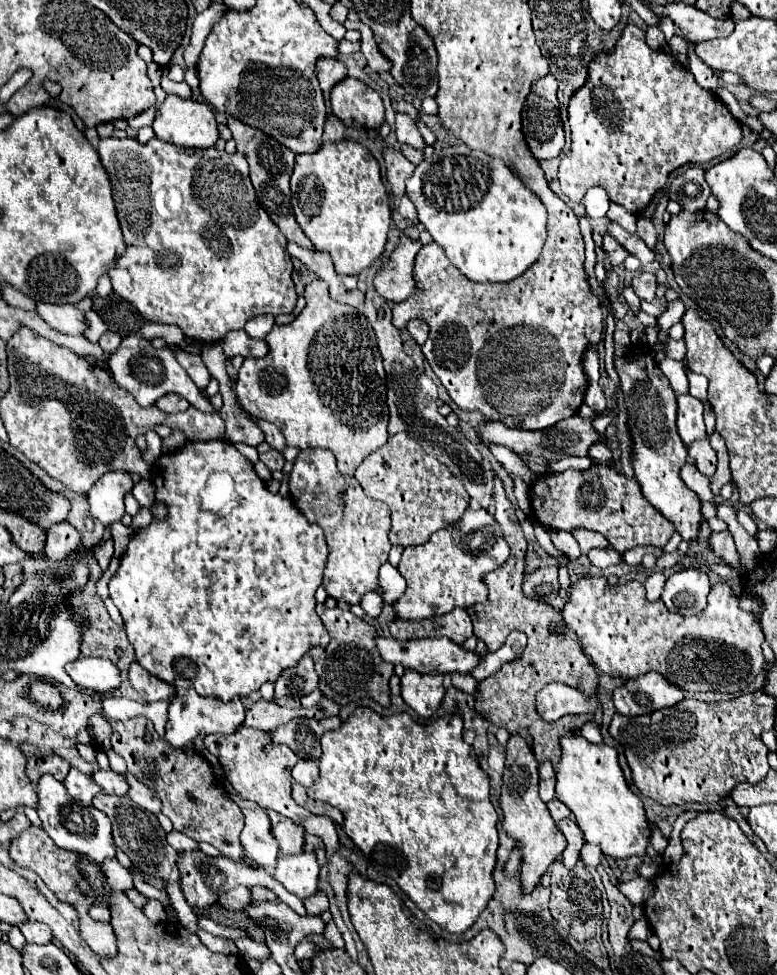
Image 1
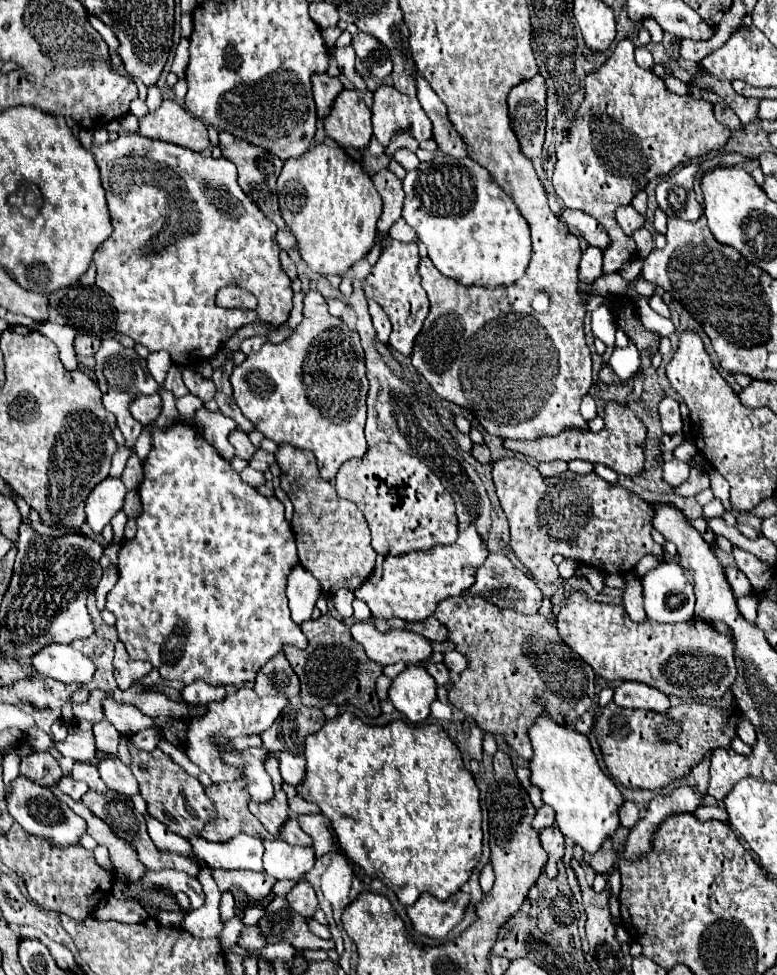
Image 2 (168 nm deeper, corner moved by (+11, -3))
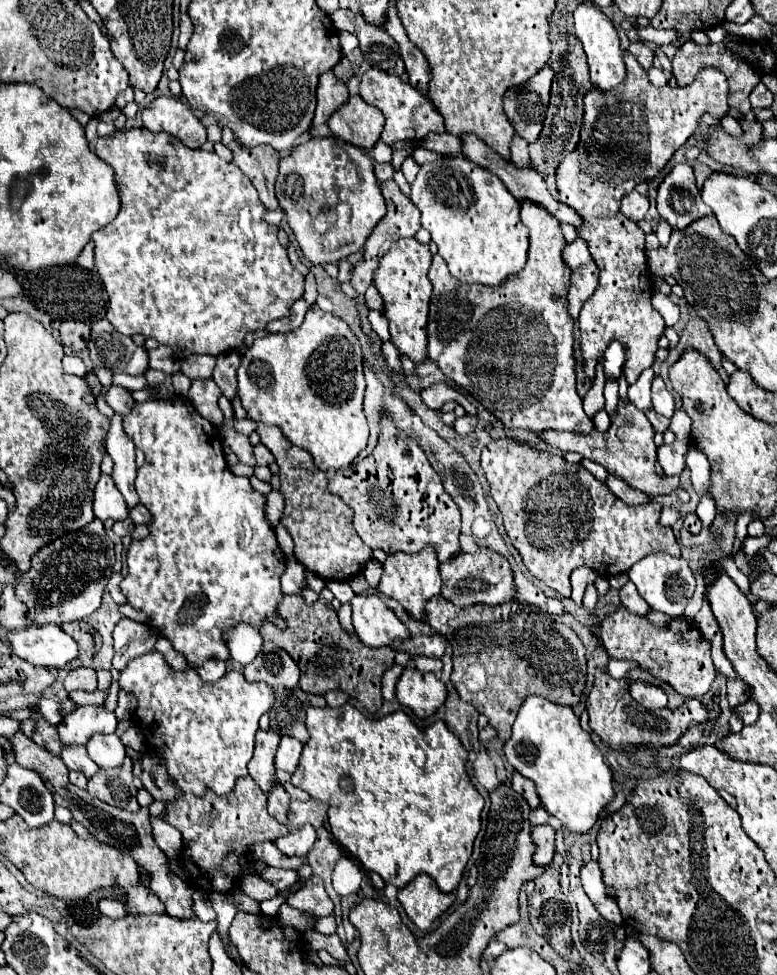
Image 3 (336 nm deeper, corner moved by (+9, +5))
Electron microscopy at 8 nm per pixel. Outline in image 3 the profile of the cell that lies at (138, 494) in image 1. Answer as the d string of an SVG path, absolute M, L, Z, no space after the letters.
M138 504L136 510L130 512L130 516L132 516L132 520L134 520L136 524L144 524L144 526L148 526L148 524L152 522L152 514L150 514L148 508L142 506L142 504Z

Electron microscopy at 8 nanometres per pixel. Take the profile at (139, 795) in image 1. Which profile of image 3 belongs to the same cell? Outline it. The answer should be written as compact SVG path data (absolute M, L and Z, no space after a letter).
M92 734L86 750L100 768L120 766L126 758L126 748L116 734Z

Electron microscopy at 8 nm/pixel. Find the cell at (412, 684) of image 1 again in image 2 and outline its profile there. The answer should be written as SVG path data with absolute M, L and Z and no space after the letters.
M406 666L406 670L392 680L388 698L392 700L394 708L396 708L398 712L402 712L412 724L420 724L420 722L424 722L424 720L428 718L428 714L430 714L430 704L436 700L436 682L434 682L434 678L426 672L424 666Z

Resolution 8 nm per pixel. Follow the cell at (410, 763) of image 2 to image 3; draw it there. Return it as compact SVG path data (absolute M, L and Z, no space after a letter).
M350 704L340 708L310 706L306 712L306 728L310 740L304 744L298 768L292 774L292 784L308 792L314 800L330 806L328 824L332 838L366 870L380 874L386 884L400 888L398 900L408 918L420 930L428 932L434 920L454 902L456 894L452 890L464 874L472 854L472 842L480 832L484 800L466 774L468 752L442 720L420 728L402 710L380 720L368 720Z

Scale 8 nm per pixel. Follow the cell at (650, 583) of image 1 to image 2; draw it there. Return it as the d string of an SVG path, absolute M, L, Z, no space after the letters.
M634 572L624 574L624 608L628 612L628 616L636 622L642 622L646 618L644 614L644 606L642 606L642 584L640 578Z

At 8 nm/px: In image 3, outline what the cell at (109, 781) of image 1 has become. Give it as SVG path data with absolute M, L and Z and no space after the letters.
M64 746L60 758L68 770L78 770L86 778L90 778L90 774L98 770L98 766L88 758L88 752L84 750L84 746Z

